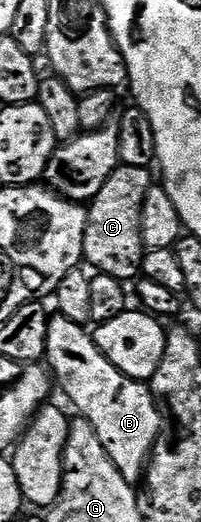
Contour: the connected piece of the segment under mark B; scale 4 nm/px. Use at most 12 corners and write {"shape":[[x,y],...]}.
{"shape":[[52,314],[45,363],[121,477],[146,472],[165,419],[82,323]]}

